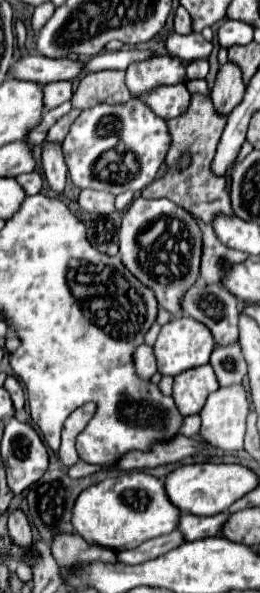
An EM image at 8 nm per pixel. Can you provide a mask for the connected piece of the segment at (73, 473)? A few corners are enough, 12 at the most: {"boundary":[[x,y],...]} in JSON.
{"boundary":[[78,460],[68,470],[70,478],[84,478],[104,470],[102,466]]}

